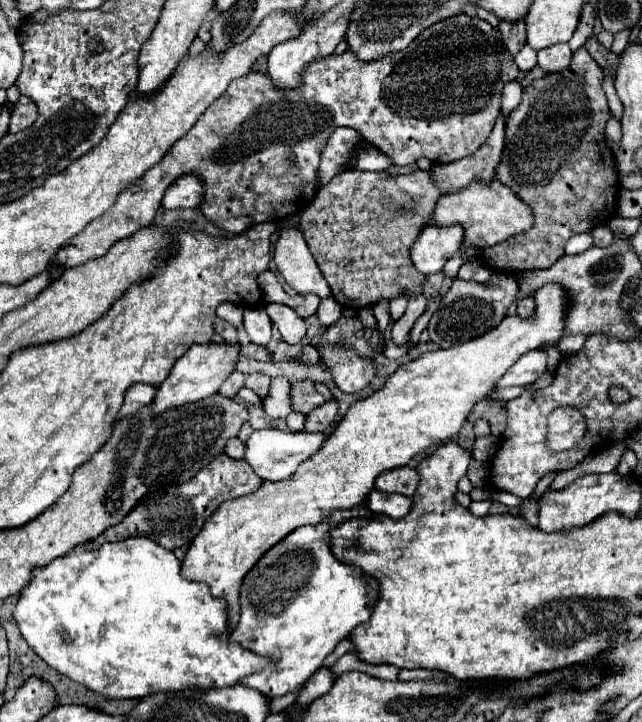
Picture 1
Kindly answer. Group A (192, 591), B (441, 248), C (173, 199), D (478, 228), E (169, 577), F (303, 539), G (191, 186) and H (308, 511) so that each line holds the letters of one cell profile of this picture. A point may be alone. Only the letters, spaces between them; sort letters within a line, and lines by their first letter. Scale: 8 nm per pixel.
A E
B
C G
D
F
H

